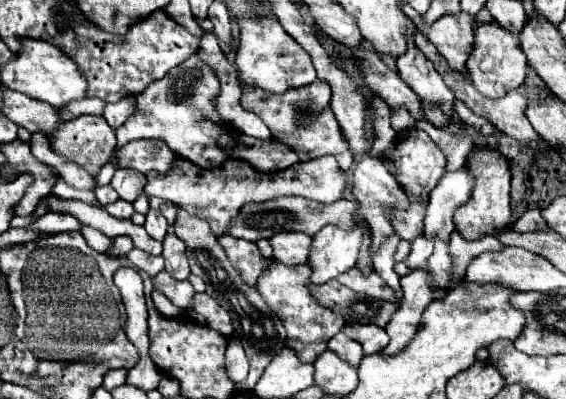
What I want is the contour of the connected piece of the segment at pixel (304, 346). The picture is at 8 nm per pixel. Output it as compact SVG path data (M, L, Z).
M271 259L263 269L263 273L259 275L257 291L275 311L275 315L283 321L287 329L287 347L295 349L301 361L313 363L319 357L319 353L327 349L327 341L341 331L341 327L345 325L345 319L343 315L333 313L329 307L323 307L313 299L309 291L309 277L311 277L311 265L289 267L285 263Z

